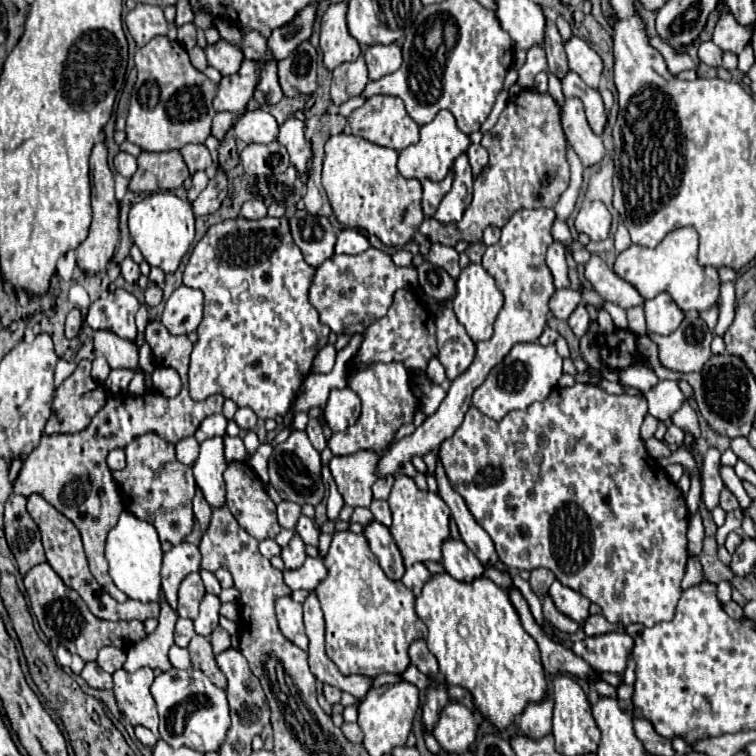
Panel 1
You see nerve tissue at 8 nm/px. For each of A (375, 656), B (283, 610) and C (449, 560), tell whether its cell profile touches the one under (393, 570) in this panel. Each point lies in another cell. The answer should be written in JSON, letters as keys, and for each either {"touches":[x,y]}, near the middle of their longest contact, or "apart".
{"A":{"touches":[377,560]},"B":"apart","C":"apart"}

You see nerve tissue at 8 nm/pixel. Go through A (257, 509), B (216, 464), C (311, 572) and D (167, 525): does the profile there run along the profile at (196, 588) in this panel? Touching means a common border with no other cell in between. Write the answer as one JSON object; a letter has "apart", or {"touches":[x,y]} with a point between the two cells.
{"A":"apart","B":"apart","C":"apart","D":"apart"}

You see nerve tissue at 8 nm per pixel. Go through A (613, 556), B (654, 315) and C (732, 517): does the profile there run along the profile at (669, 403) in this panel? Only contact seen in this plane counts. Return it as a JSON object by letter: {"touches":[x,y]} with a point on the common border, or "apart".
{"A":{"touches":[646,402]},"B":"apart","C":"apart"}

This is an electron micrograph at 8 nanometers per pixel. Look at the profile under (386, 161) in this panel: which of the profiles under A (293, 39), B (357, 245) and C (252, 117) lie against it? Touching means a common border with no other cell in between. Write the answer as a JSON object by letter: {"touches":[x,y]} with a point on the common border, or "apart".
{"A":"apart","B":{"touches":[357,229]},"C":"apart"}

